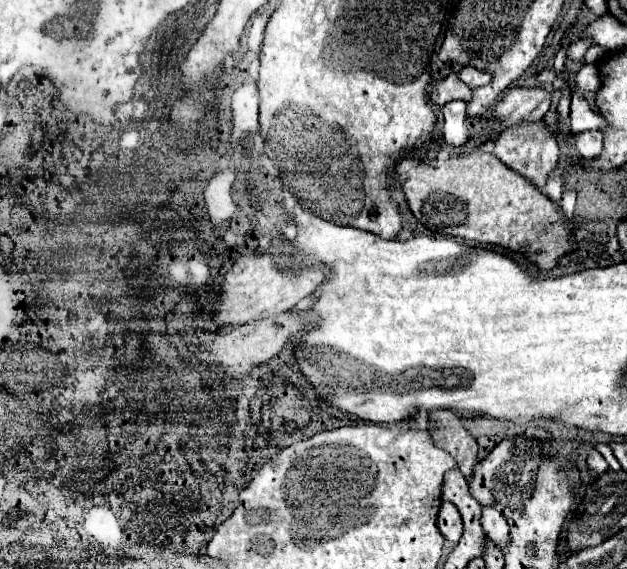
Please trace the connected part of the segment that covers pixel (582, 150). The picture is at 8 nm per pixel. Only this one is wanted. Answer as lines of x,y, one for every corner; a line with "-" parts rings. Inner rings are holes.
588,130
588,132
582,132
578,136
572,136
570,138
570,146
574,146
576,154
578,156
584,156
584,158
598,158
602,154
602,146
604,146
604,136
602,132
596,132
596,130

